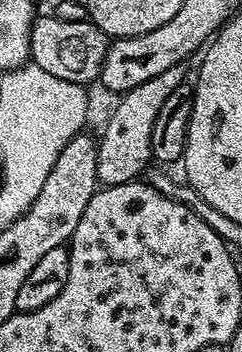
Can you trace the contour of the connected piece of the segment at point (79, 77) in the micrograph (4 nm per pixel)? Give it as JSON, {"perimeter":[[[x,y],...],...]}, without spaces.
{"perimeter":[[[38,16],[34,19],[30,45],[33,65],[44,68],[44,72],[52,72],[52,76],[60,76],[60,80],[72,80],[72,84],[89,87],[90,82],[97,83],[102,77],[108,35],[89,20],[69,22],[60,20],[57,16],[49,17]]]}

